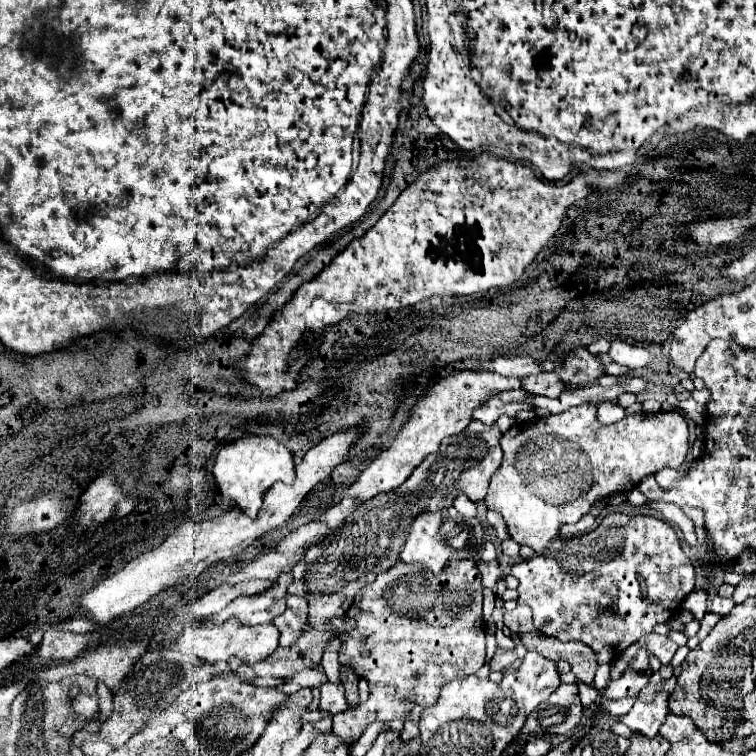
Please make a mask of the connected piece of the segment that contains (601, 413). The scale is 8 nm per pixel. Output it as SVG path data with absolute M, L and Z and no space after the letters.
M602 402L598 406L598 420L602 424L612 424L618 422L620 418L626 416L626 408L622 408L618 402Z

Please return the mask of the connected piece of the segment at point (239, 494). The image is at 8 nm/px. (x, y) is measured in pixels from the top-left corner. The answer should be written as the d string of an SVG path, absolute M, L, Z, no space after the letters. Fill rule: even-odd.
M244 436L228 446L224 446L214 462L214 478L224 496L228 496L234 504L246 510L248 516L256 518L262 506L262 494L274 482L294 482L294 464L292 452L272 436Z

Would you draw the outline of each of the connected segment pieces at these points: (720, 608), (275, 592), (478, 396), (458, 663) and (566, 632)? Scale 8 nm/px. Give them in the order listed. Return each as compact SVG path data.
M714 596L712 602L710 602L710 612L716 612L716 614L730 614L730 610L734 608L734 600L732 598L720 598L720 596Z
M280 572L274 580L274 586L270 590L252 594L252 596L240 596L234 602L230 602L220 614L214 614L206 620L206 624L222 624L230 618L238 618L242 624L266 624L272 622L274 616L278 616L284 610L284 598L286 588L292 582L292 572Z
M462 370L462 372L454 372L452 376L440 378L416 402L408 420L402 424L400 432L392 440L392 446L382 450L368 464L368 468L362 470L360 476L350 486L346 486L342 498L354 498L358 504L364 504L364 502L368 502L370 498L374 498L382 492L390 492L390 490L398 488L412 474L412 470L422 462L422 458L426 454L436 452L440 448L440 442L446 436L460 434L470 424L474 408L484 404L496 392L510 390L510 388L520 388L520 380L484 370L478 370L478 372Z
M450 560L440 574L432 574L422 564L408 564L398 562L394 568L388 568L386 572L378 574L372 584L366 584L358 596L354 606L350 608L348 618L356 622L352 630L344 630L344 620L336 618L330 624L338 628L338 640L342 644L340 648L340 664L354 668L354 672L368 680L370 686L370 698L362 706L350 712L338 712L334 714L334 726L332 730L338 736L358 740L364 728L376 720L388 722L388 720L406 720L404 706L400 702L404 698L414 700L422 706L430 706L438 700L440 688L458 678L474 674L486 660L486 630L484 630L484 618L482 618L482 582L480 572L474 564L474 560Z
M610 510L596 530L568 540L562 538L554 544L554 554L536 554L510 568L510 574L520 582L518 604L532 608L534 626L558 640L582 640L590 644L600 664L614 662L640 636L650 634L656 624L672 618L684 596L694 590L694 562L684 554L678 530L660 518L632 512Z

